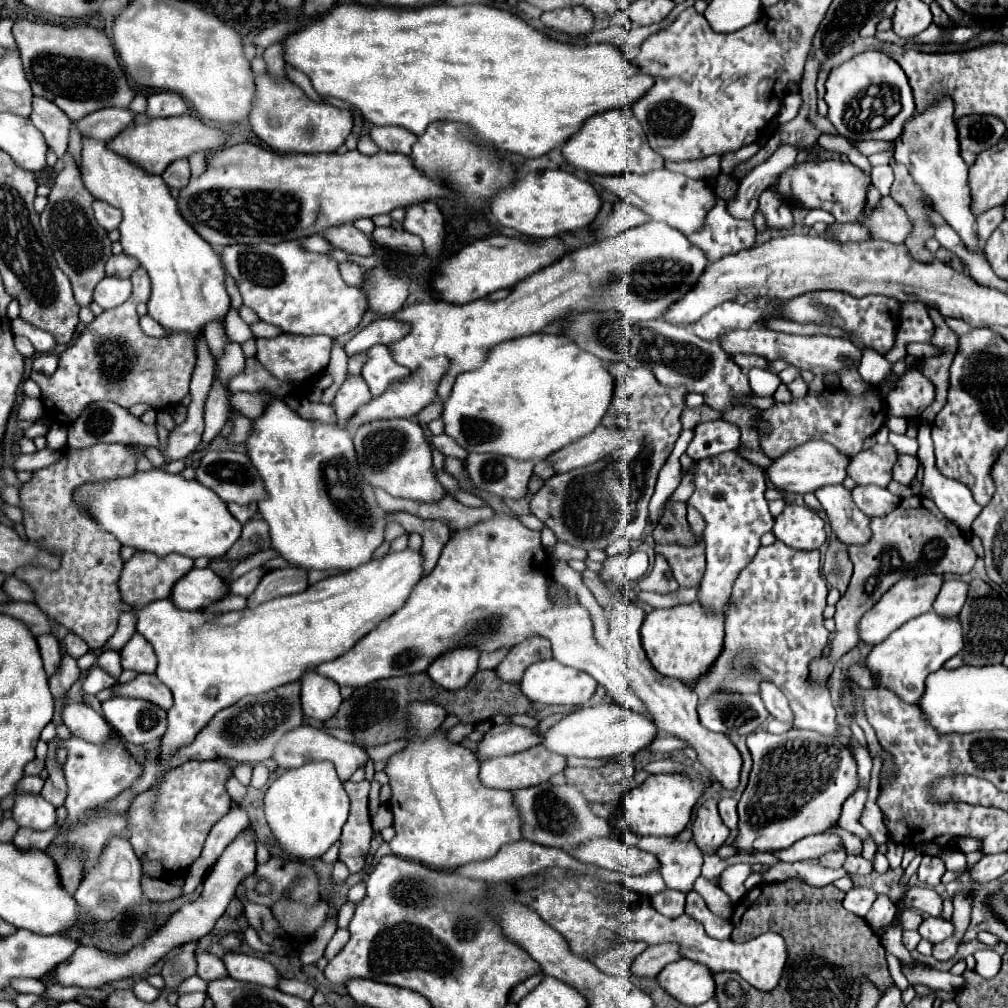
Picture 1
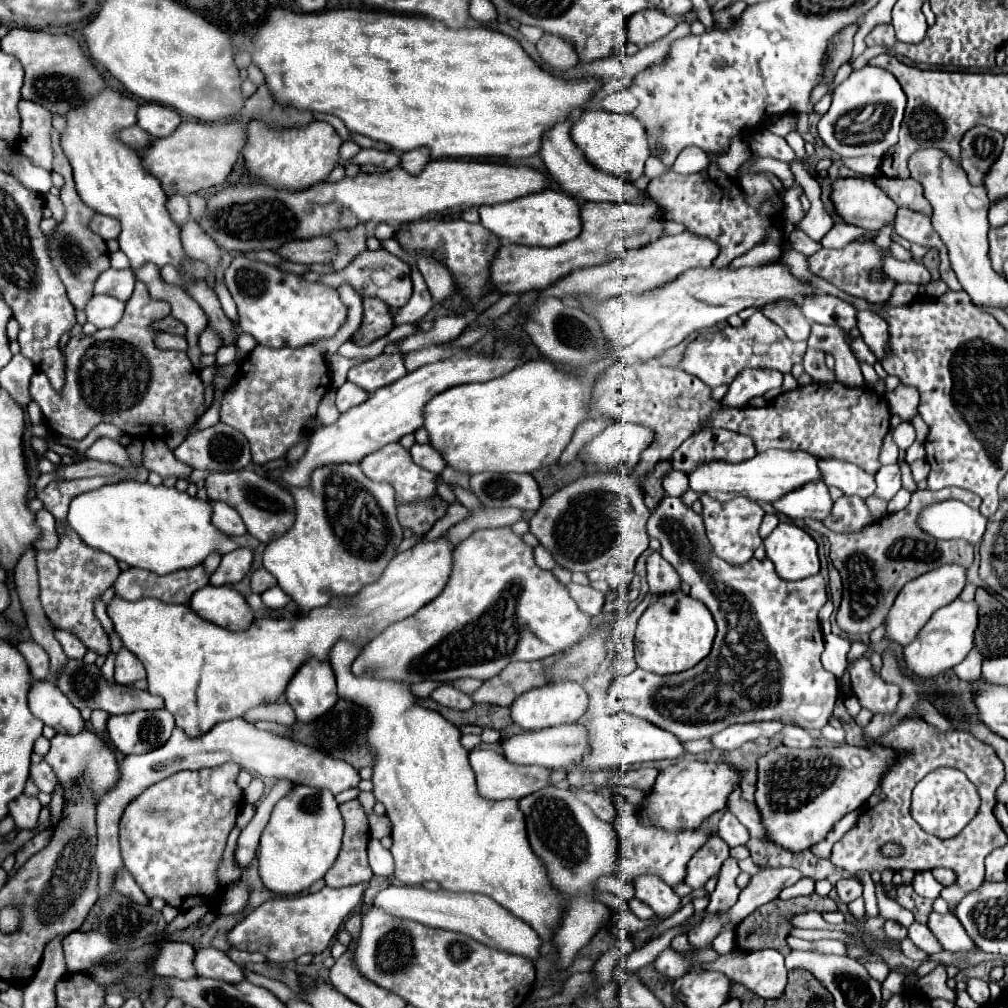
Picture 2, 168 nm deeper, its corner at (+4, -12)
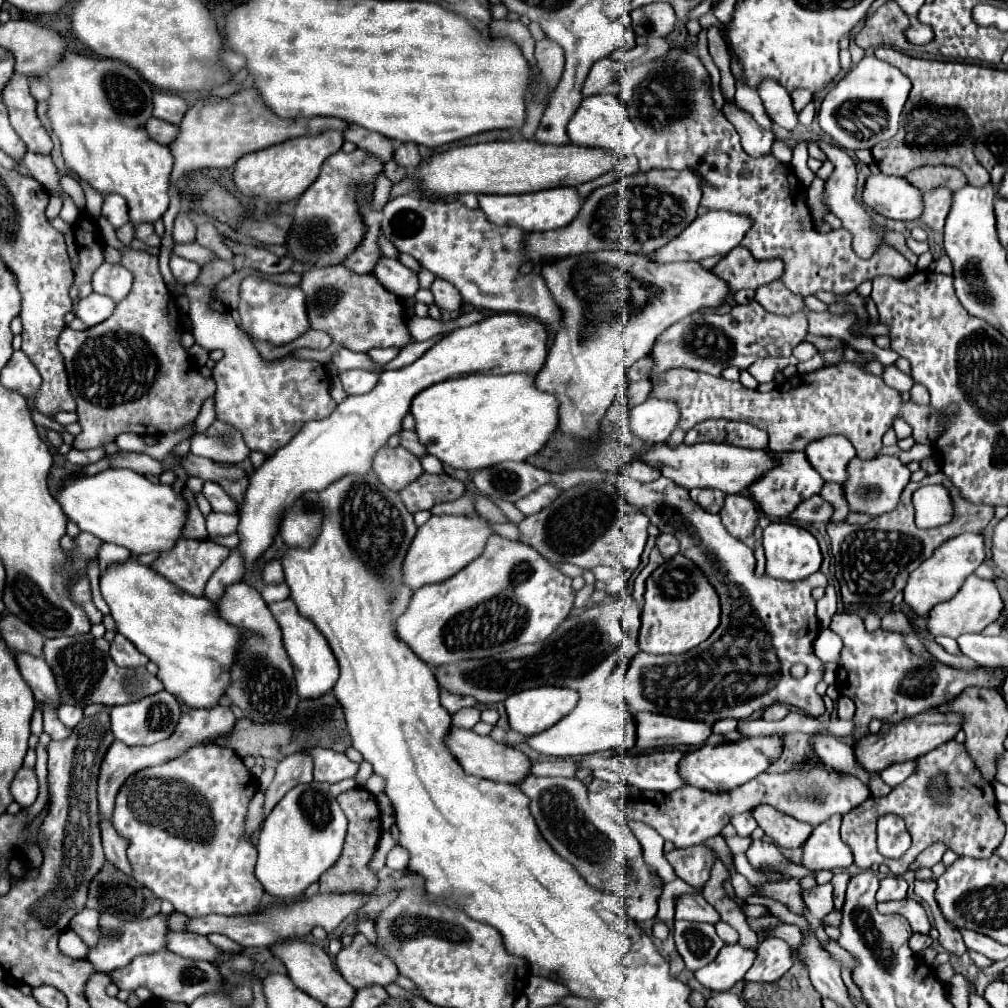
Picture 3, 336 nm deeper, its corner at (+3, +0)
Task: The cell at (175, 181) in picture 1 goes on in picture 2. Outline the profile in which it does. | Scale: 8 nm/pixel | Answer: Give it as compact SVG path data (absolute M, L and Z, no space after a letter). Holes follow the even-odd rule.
M172 193L172 195L168 197L166 207L168 207L172 219L174 219L178 225L182 225L182 223L188 221L190 211L188 211L188 201L186 201L184 195L180 195L180 193Z

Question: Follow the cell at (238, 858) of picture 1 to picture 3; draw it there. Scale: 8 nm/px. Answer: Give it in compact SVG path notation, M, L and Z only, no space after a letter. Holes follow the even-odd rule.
M309 749L297 751L289 757L285 757L285 761L281 761L277 765L277 773L275 779L271 781L267 793L265 793L265 815L277 805L277 801L283 799L283 795L293 789L299 783L311 783L311 765L313 765L313 757Z

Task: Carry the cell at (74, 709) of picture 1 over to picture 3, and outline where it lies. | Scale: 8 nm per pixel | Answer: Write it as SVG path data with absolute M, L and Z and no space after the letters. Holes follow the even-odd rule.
M15 653L15 661L21 677L31 687L35 699L41 701L59 701L57 683L53 681L53 673L43 657L33 657L29 653Z

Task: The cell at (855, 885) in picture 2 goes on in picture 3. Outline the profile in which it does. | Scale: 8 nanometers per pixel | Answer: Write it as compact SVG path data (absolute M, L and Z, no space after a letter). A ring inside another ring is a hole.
M837 873L837 875L833 875L833 879L831 879L831 885L835 887L835 893L833 893L833 895L835 895L835 909L841 909L841 907L843 907L847 881L849 881L849 875L847 875L847 873Z

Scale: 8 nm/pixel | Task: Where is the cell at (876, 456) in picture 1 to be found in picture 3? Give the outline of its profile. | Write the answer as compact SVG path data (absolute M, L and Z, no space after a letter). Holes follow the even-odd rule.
M823 437L819 441L811 441L805 447L807 461L813 469L825 479L841 483L845 481L845 467L855 455L855 449L847 437Z

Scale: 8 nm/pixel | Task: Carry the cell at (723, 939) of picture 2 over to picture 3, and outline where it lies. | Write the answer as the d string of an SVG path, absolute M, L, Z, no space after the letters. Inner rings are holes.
M719 921L719 923L715 925L715 929L717 929L717 935L719 935L725 943L737 943L737 941L739 941L739 933L737 933L731 925L727 925L725 921Z

